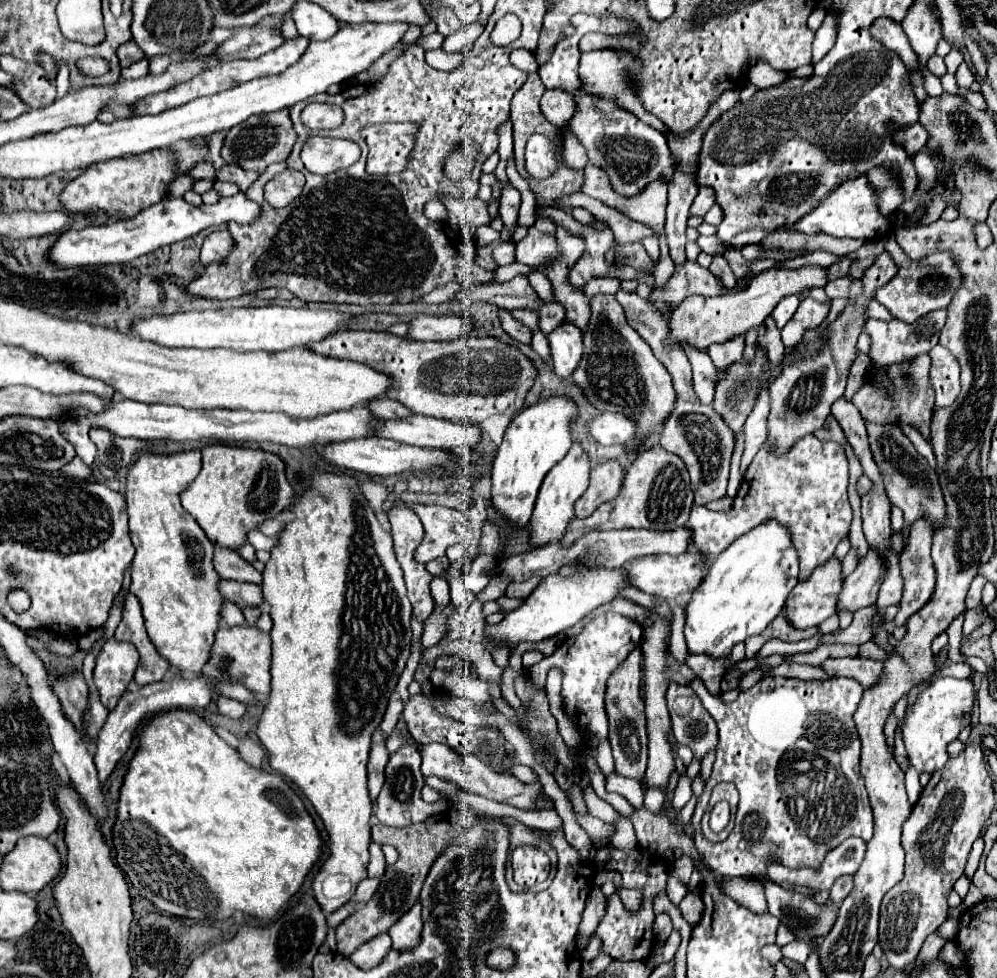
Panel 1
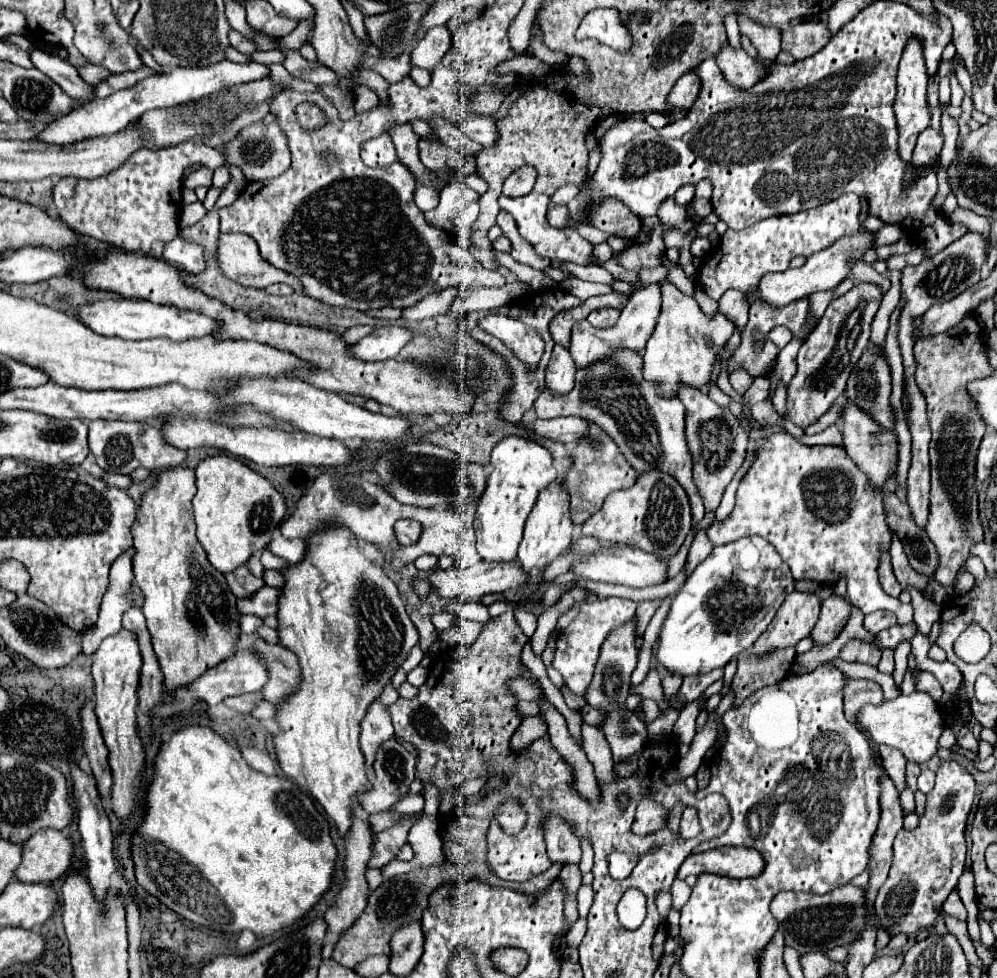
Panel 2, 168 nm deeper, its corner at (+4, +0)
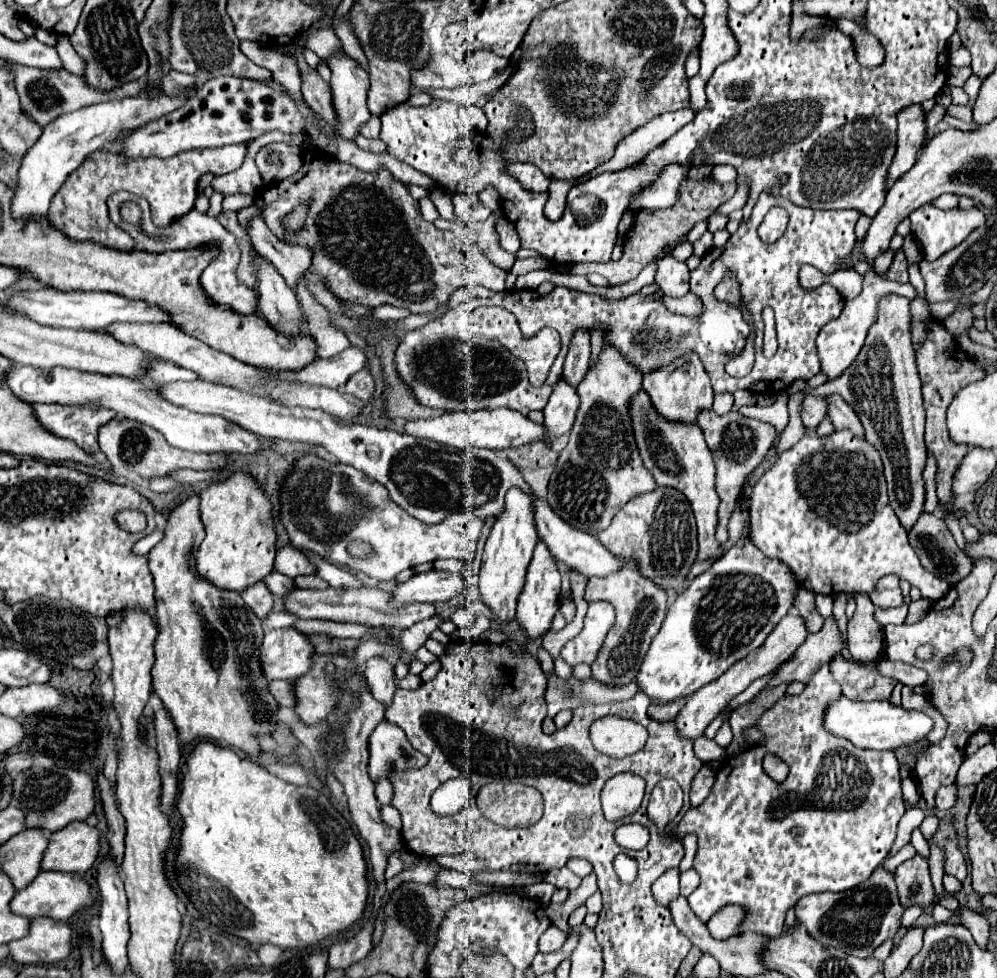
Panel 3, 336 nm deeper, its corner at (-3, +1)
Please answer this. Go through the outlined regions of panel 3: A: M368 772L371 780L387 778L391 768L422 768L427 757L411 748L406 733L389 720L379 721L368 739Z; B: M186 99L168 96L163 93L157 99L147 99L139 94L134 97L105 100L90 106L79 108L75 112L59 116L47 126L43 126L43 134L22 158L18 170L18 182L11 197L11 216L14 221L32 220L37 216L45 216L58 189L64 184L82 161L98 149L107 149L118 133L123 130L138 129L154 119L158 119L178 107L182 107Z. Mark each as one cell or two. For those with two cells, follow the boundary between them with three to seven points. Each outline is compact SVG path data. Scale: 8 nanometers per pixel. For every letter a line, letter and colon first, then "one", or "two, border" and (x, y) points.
A: one
B: one

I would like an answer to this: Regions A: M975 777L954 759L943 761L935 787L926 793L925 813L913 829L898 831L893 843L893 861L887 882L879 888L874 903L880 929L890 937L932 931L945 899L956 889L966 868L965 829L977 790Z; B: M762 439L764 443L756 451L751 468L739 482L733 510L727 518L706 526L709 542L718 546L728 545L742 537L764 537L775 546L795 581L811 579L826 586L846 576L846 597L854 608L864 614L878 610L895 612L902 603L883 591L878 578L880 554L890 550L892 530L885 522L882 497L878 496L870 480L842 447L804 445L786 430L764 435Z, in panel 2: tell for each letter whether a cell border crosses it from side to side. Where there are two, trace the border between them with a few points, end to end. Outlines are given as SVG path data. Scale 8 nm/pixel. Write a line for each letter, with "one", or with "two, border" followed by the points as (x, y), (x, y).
A: one
B: one

